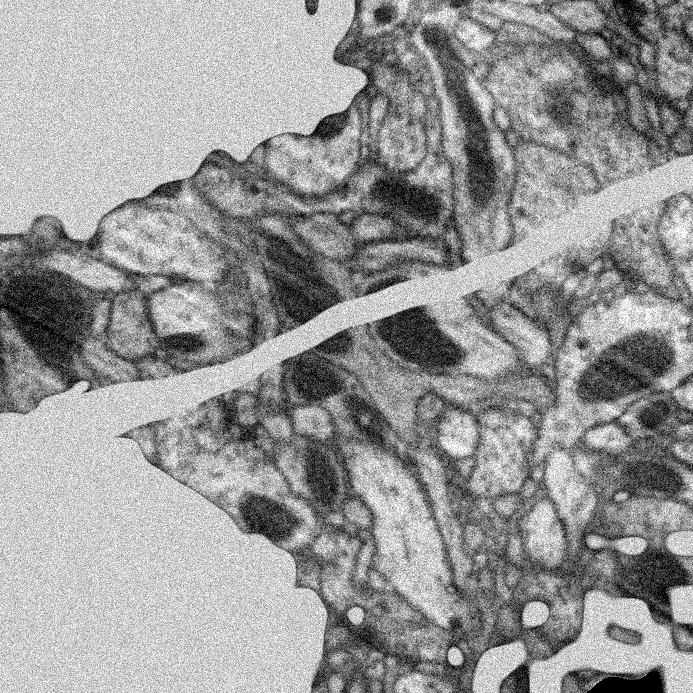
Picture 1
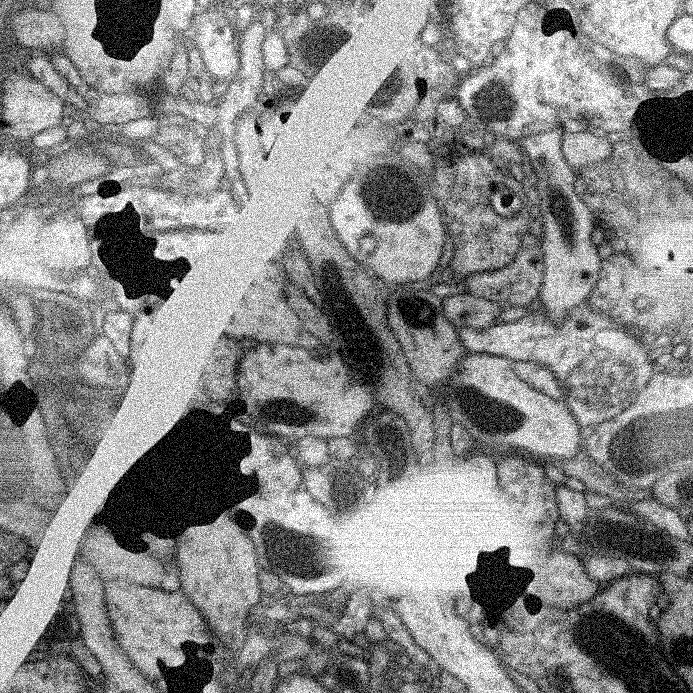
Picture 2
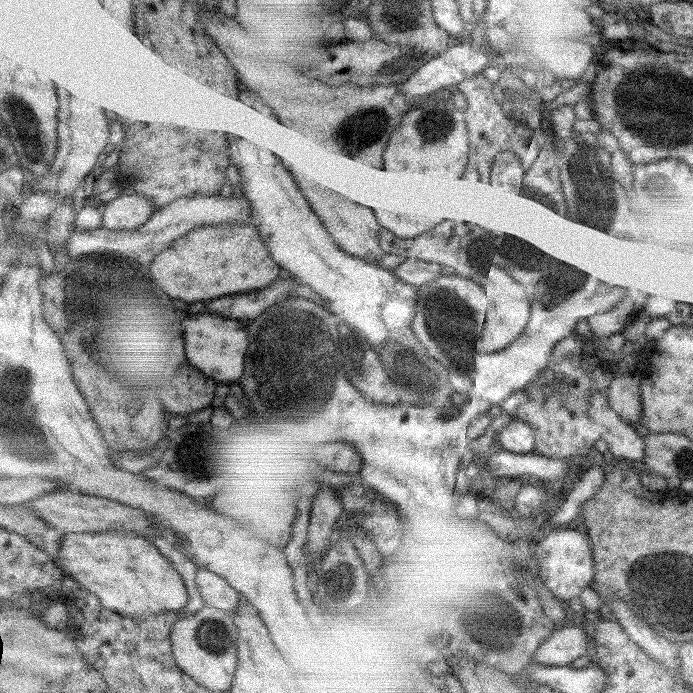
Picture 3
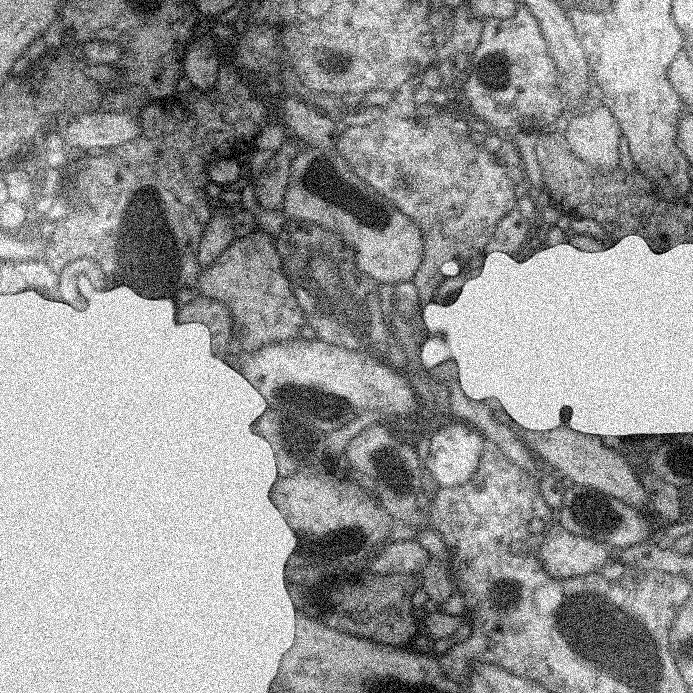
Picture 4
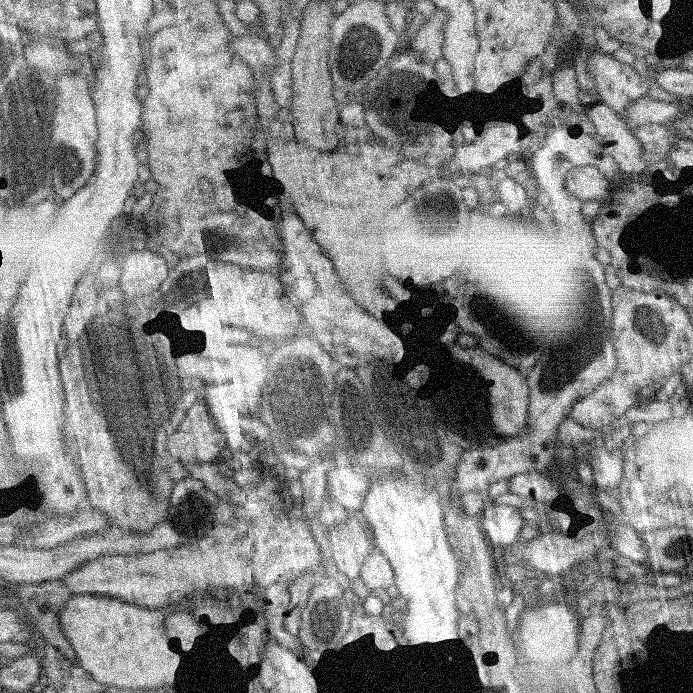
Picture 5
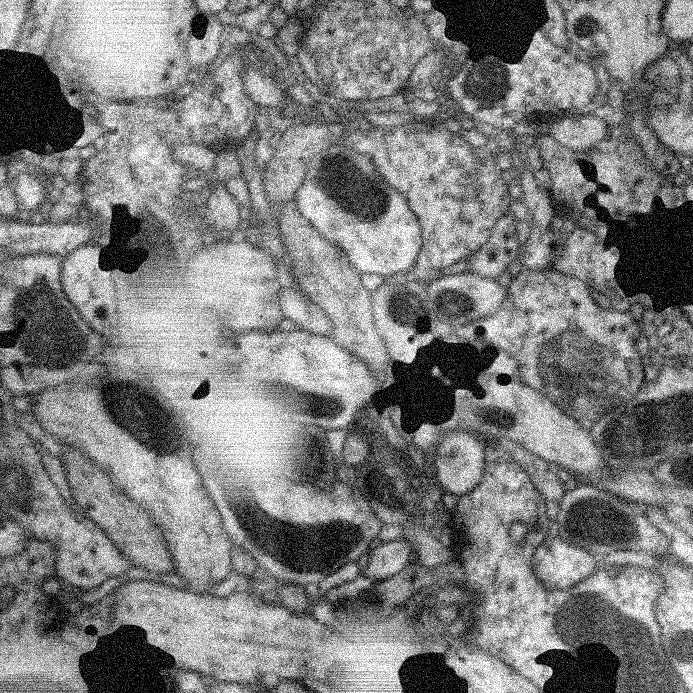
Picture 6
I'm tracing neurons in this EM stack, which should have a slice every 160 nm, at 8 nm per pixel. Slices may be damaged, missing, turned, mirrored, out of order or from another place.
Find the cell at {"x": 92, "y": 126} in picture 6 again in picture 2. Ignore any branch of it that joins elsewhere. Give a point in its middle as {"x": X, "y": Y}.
{"x": 28, "y": 106}

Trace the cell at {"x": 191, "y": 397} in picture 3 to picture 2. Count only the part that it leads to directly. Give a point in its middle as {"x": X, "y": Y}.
{"x": 210, "y": 372}

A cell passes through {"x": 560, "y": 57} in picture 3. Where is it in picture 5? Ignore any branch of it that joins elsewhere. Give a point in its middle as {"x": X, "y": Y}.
{"x": 585, "y": 183}

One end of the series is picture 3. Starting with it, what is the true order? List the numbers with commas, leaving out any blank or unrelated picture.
3, 5, 1, 2, 6, 4

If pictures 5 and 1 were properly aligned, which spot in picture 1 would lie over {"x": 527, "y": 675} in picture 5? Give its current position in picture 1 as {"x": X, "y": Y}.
{"x": 517, "y": 589}

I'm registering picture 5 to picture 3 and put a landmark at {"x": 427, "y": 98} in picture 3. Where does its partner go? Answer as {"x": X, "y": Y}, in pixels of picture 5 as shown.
{"x": 427, "y": 191}

